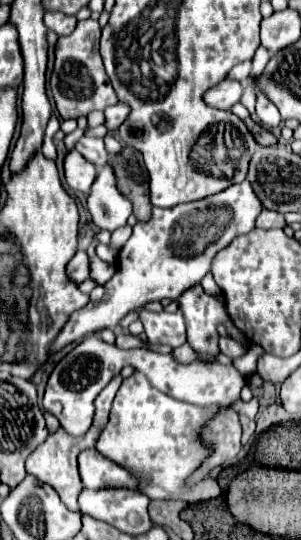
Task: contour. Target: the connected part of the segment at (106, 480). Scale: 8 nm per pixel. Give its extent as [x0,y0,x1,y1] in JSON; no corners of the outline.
[78,448,136,490]

